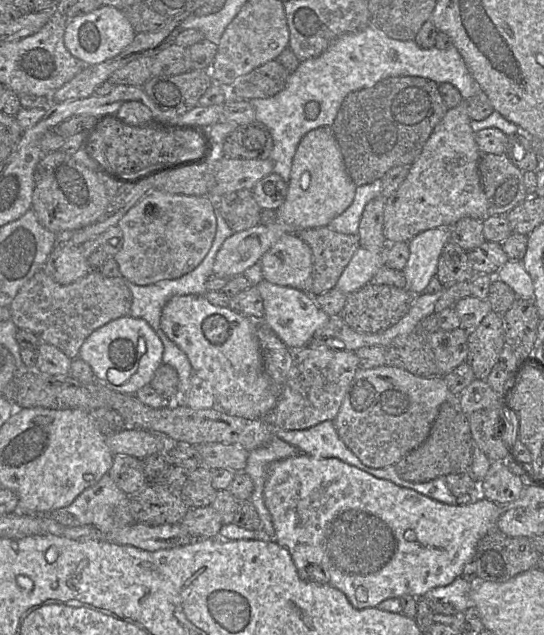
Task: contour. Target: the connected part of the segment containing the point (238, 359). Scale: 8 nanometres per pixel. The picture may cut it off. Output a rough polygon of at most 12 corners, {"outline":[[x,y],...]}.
{"outline":[[174,296],[161,329],[210,383],[215,409],[266,418],[283,392],[257,322]]}

